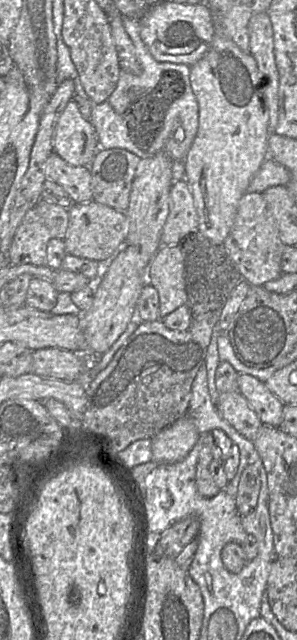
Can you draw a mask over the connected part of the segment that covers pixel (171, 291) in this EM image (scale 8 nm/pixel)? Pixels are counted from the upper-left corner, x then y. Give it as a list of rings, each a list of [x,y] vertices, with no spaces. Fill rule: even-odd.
[[[181,245],[161,246],[152,257],[147,268],[147,283],[155,287],[159,295],[160,319],[182,305],[187,305],[185,263]]]

